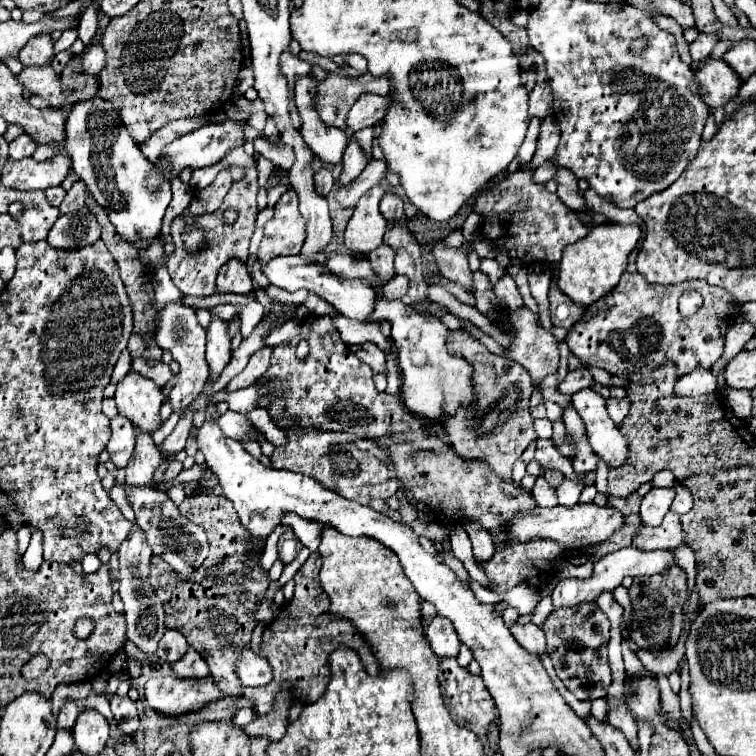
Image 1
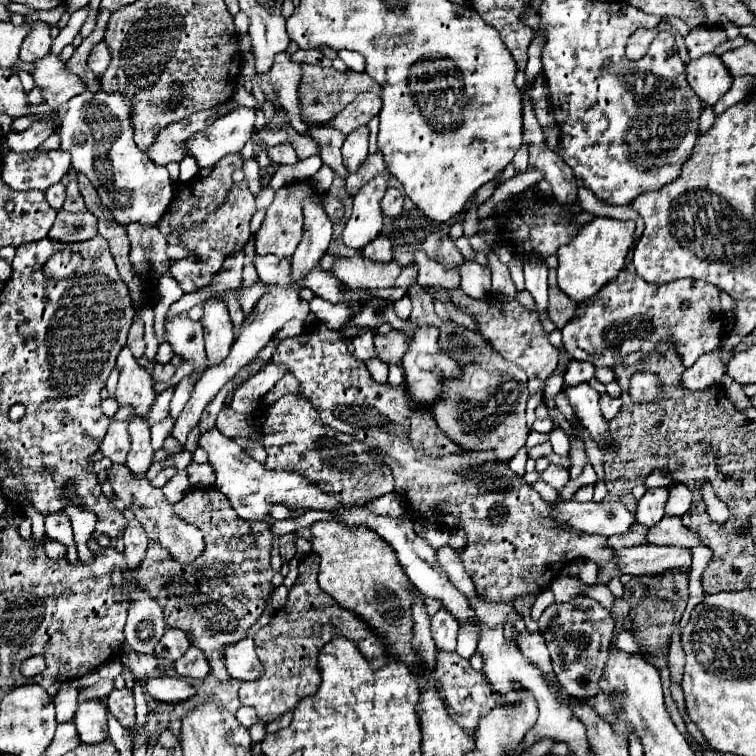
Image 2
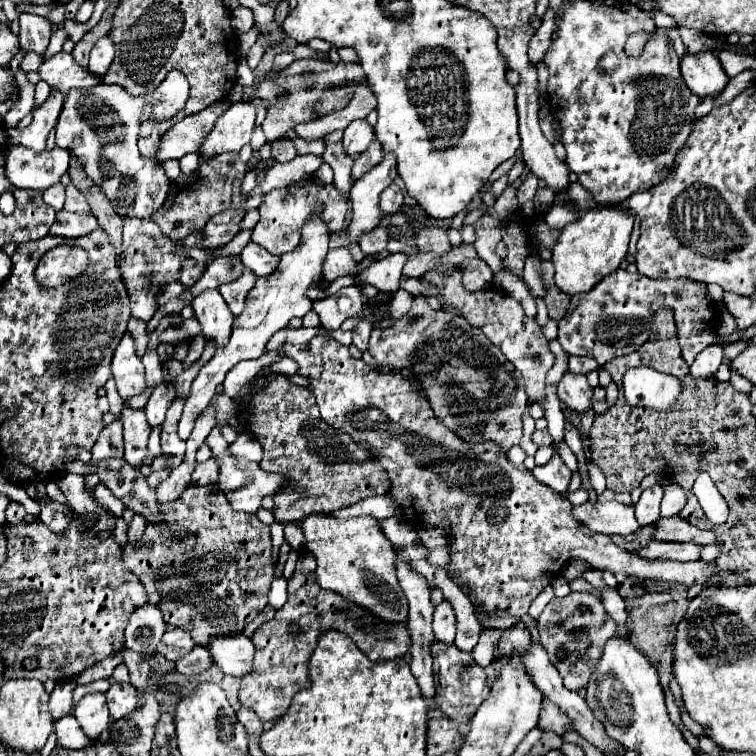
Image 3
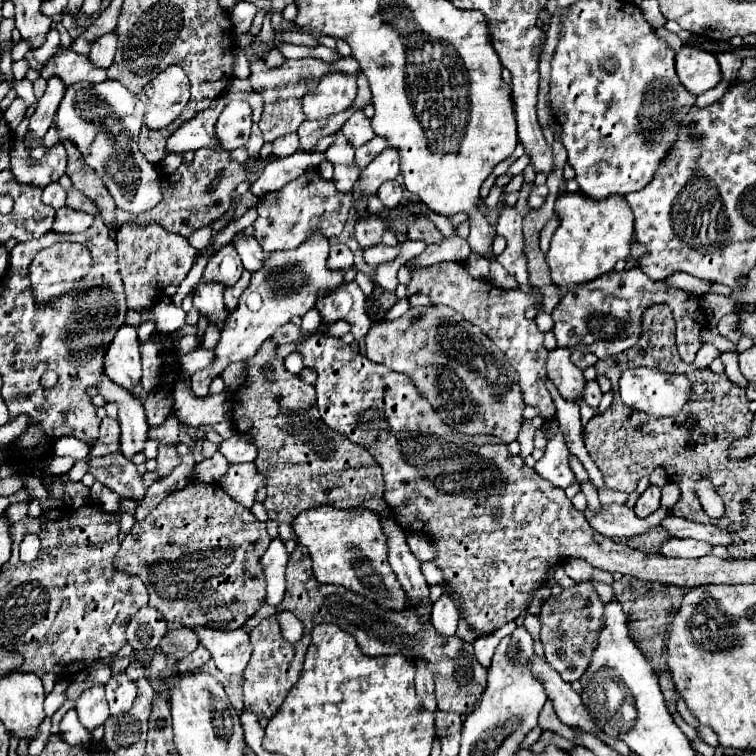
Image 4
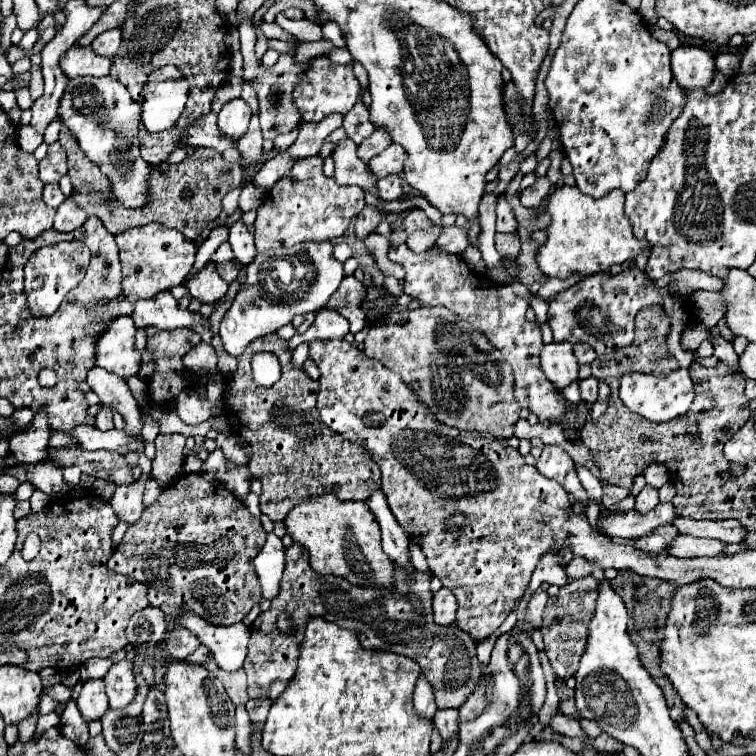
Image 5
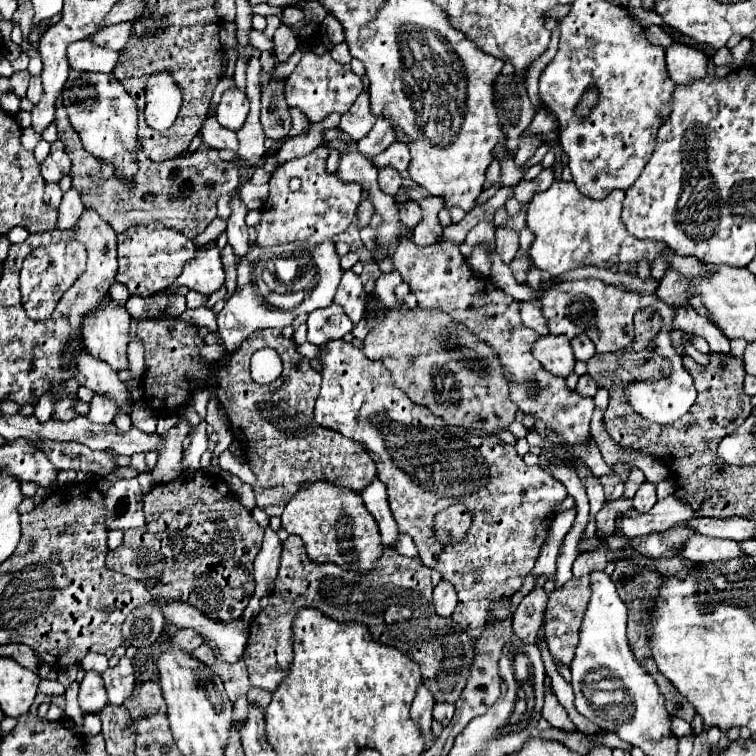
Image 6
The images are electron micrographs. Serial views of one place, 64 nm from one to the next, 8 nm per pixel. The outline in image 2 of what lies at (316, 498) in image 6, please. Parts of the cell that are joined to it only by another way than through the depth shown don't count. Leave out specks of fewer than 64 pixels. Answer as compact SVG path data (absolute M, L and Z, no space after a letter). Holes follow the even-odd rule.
M338 520L330 522L312 522L312 552L320 556L320 572L318 584L324 592L334 596L338 604L344 608L352 608L352 612L360 614L372 628L380 630L390 652L416 668L416 656L412 656L412 616L410 606L412 598L408 594L408 578L396 560L396 552L384 544L384 540L368 526L346 526Z

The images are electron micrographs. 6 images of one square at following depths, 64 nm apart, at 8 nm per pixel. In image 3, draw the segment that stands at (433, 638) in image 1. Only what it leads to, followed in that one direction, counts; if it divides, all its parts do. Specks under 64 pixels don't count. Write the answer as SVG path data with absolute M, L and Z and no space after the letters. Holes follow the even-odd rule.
M442 600L434 610L434 636L444 644L452 644L456 634L456 616L448 600Z

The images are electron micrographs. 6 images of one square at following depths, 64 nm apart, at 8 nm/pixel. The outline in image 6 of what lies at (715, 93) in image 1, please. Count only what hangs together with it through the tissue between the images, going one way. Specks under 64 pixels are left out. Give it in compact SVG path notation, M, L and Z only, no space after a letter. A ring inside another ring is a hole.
M670 44L666 48L666 68L676 84L690 84L704 74L706 54L686 44Z

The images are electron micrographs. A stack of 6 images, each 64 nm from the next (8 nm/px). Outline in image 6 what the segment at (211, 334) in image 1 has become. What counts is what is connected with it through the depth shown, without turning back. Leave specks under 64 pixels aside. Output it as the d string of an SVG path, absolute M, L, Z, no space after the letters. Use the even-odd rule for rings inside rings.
M208 242L196 248L194 258L188 260L182 268L182 274L176 278L170 287L160 293L168 295L174 293L178 286L188 286L202 294L212 294L224 284L224 270L220 262L220 250L216 242Z

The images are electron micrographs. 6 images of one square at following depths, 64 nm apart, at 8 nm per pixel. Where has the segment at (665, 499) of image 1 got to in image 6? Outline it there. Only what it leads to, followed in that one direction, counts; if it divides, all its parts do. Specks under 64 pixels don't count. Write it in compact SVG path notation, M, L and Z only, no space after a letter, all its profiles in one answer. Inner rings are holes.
M644 482L644 484L638 488L632 504L634 504L634 508L636 508L638 512L648 512L648 510L656 504L656 486L654 486L652 482Z

